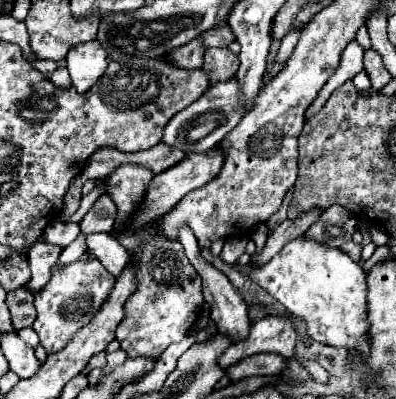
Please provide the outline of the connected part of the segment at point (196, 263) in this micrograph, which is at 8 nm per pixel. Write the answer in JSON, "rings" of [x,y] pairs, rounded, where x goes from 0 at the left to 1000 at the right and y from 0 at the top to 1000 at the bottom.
{"rings":[[[460,561],[449,571],[449,602],[455,612],[465,617],[470,627],[470,642],[480,652],[480,662],[490,667],[490,677],[505,687],[510,697],[510,732],[515,732],[515,752],[530,762],[530,782],[535,782],[535,807],[551,817],[551,832],[571,832],[581,847],[591,852],[611,852],[626,842],[626,827],[631,827],[631,802],[626,802],[626,767],[616,757],[616,747],[606,742],[606,732],[586,717],[586,707],[571,697],[566,682],[556,682],[551,672],[540,672],[530,657],[520,657],[510,647],[510,632],[505,632],[505,617],[500,617],[500,602],[490,591],[490,581],[480,581],[475,561]]]}

